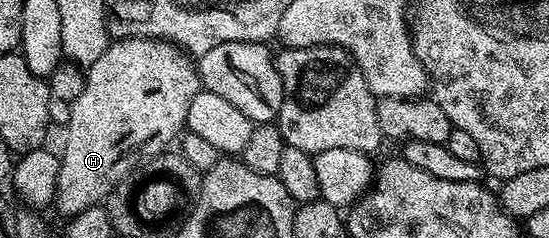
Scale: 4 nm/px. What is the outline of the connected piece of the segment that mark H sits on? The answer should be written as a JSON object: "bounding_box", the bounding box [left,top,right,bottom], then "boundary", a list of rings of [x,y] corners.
{"bounding_box":[54,39,202,217],"boundary":[[[118,39],[109,42],[106,53],[102,53],[102,57],[98,57],[98,61],[94,61],[94,65],[87,68],[84,77],[84,88],[82,89],[82,97],[78,97],[78,101],[74,101],[68,115],[68,140],[64,143],[64,151],[62,150],[62,162],[58,169],[58,185],[56,186],[56,197],[54,207],[64,214],[64,217],[71,217],[82,213],[82,209],[94,207],[103,204],[107,200],[108,194],[111,193],[120,182],[129,178],[128,170],[139,168],[145,161],[161,154],[165,150],[164,147],[168,142],[175,140],[177,136],[185,130],[188,114],[190,113],[190,101],[194,101],[194,97],[202,90],[200,81],[200,73],[197,64],[185,52],[181,51],[175,43],[167,42],[163,39]]]}

